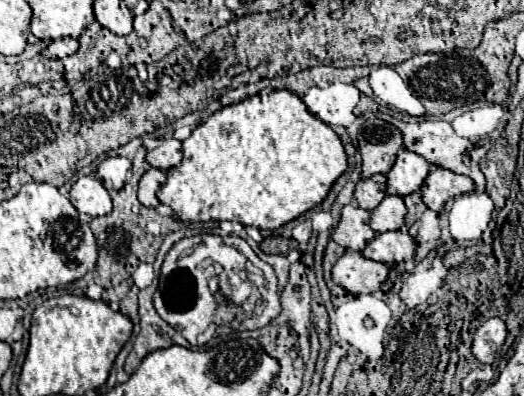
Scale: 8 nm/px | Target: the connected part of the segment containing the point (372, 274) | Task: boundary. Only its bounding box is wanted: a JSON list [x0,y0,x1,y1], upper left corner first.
[333,252,389,294]

